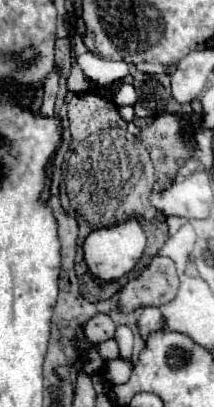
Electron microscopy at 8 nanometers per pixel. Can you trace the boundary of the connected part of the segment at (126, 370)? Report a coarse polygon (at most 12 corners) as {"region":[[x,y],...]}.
{"region":[[126,360],[106,362],[106,378],[112,384],[124,384],[132,366]]}

